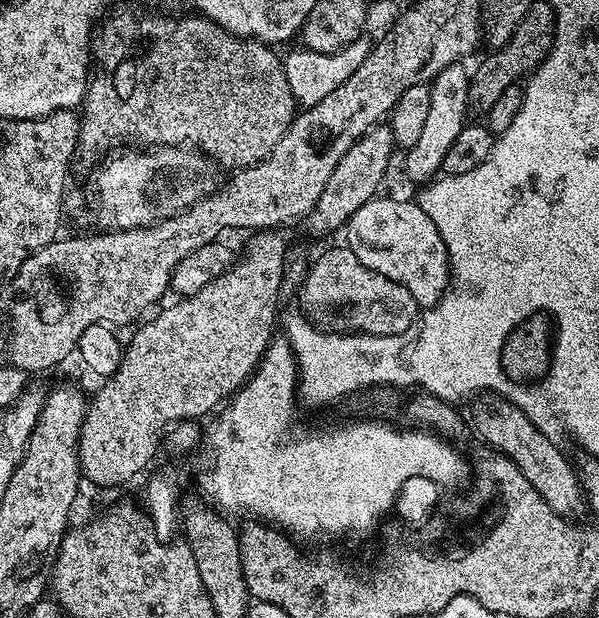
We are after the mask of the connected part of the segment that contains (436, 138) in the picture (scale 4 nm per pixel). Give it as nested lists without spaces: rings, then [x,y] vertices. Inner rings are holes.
[[[464,65],[448,66],[443,68],[443,72],[439,72],[439,76],[435,76],[429,86],[429,107],[427,108],[427,120],[423,120],[423,132],[419,136],[418,143],[414,144],[411,149],[404,155],[405,157],[405,174],[413,182],[425,182],[433,173],[440,171],[444,164],[444,156],[448,149],[455,142],[462,129],[467,126],[465,113],[470,113],[469,104],[469,79],[470,71],[464,70]]]

